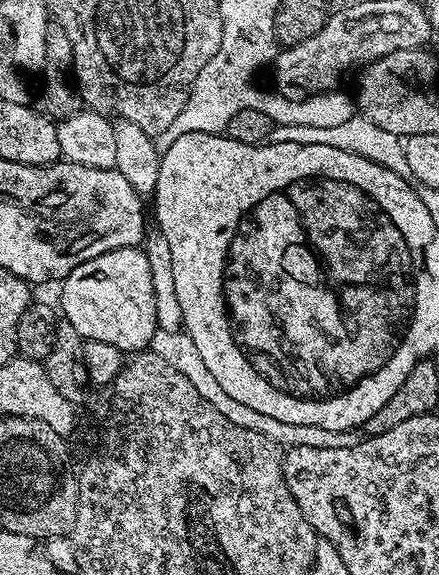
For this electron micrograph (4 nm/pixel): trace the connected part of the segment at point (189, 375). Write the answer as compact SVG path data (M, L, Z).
M158 328L153 335L149 349L150 352L161 355L161 359L165 359L165 363L169 363L169 367L181 371L181 375L185 375L185 379L189 379L189 383L193 383L193 387L199 392L201 399L213 403L213 407L217 407L217 411L221 411L221 415L225 415L225 419L229 419L229 423L237 423L237 427L249 427L249 431L261 431L261 435L273 439L281 447L287 449L293 447L357 447L365 439L364 434L358 428L338 433L337 431L325 431L325 427L281 423L281 419L273 419L270 415L261 415L261 411L253 411L253 407L245 407L245 403L237 403L237 399L232 399L221 388L221 383L217 383L217 378L207 370L205 363L201 363L201 355L193 344L193 339L189 339L189 335L185 331L170 333Z

